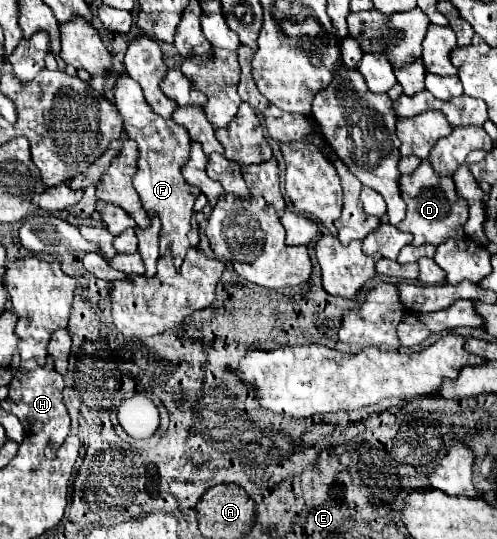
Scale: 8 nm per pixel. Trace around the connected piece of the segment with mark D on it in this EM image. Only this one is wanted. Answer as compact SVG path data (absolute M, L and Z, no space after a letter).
M423 160L421 166L407 176L401 176L401 194L407 202L407 216L401 224L397 224L399 230L411 232L413 244L433 244L439 246L447 240L463 240L465 238L465 222L467 222L467 202L457 194L453 178L441 178L433 172L429 160Z

